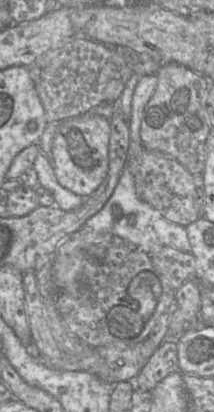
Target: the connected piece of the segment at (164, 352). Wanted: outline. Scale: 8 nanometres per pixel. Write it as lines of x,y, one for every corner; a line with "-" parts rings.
163,341
137,377
128,382
132,383
134,389
152,391
162,379
178,371
178,344
173,341

